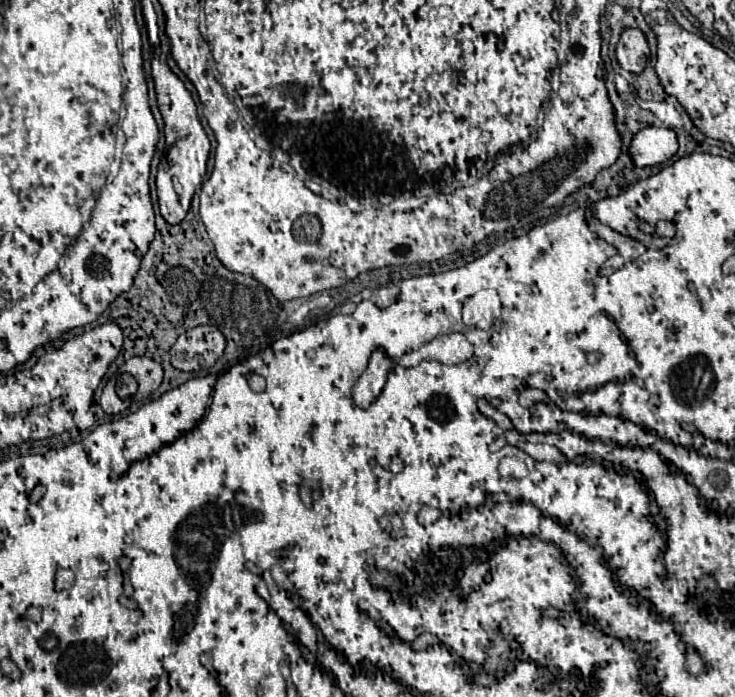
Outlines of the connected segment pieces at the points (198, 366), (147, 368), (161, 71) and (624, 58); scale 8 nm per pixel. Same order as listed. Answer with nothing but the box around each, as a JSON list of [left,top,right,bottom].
[[171,326,225,372],[119,356,163,398],[151,60,211,224],[617,28,651,74]]

